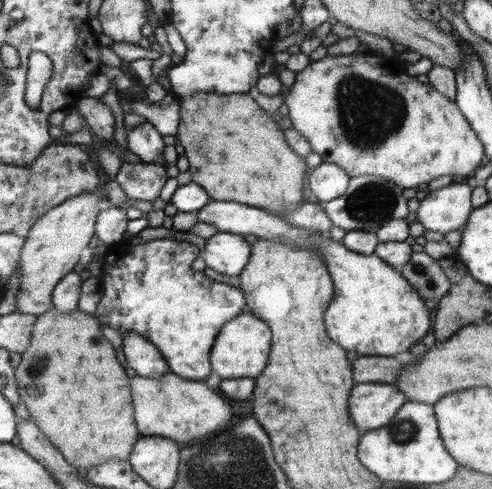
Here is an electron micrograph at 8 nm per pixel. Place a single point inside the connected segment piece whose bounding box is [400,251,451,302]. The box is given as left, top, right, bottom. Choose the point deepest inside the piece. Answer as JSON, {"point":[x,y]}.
{"point":[424,271]}

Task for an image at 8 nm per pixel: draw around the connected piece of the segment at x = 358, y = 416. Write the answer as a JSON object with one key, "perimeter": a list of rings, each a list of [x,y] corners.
{"perimeter":[[[356,384],[351,390],[349,412],[360,430],[372,431],[390,423],[407,401],[408,396],[396,385]]]}

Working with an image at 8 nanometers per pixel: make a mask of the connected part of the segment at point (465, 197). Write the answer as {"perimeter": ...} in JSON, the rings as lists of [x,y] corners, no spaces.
{"perimeter":[[[456,180],[436,191],[429,191],[419,202],[417,221],[426,231],[440,232],[443,235],[464,228],[473,209],[471,190],[468,183]]]}

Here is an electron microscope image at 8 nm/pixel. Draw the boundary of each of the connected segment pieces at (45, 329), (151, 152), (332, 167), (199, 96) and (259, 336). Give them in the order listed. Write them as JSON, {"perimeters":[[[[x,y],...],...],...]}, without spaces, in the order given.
{"perimeters":[[[[52,308],[38,315],[34,321],[30,344],[26,352],[21,354],[21,362],[15,368],[16,381],[20,386],[20,400],[29,410],[30,419],[75,469],[88,469],[111,460],[128,459],[136,441],[142,435],[136,430],[128,374],[116,360],[116,350],[112,348],[112,344],[102,336],[100,323],[94,314],[85,313],[79,308],[72,312],[60,312]]],[[[146,121],[134,130],[128,131],[128,150],[138,156],[143,163],[157,163],[164,152],[164,140],[162,134],[156,132],[156,128]]],[[[323,163],[312,170],[310,186],[318,200],[322,203],[330,202],[345,193],[350,179],[336,164]]],[[[197,92],[196,95],[178,100],[180,122],[175,138],[186,148],[184,156],[190,163],[192,181],[199,184],[208,196],[217,201],[239,202],[261,208],[279,217],[302,206],[300,202],[304,200],[302,188],[304,188],[304,174],[308,170],[308,164],[286,144],[284,132],[252,100],[250,93],[220,95],[214,92]]],[[[240,313],[235,319],[223,324],[212,347],[212,368],[221,379],[260,377],[269,361],[271,351],[271,327],[252,313]]]]}

